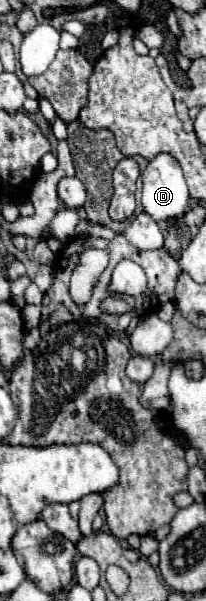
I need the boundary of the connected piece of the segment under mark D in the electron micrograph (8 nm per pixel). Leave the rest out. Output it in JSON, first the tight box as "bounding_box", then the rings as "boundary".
{"bounding_box":[141,156,189,220],"boundary":[[[155,156],[143,172],[143,196],[141,204],[145,212],[155,220],[169,220],[183,216],[189,208],[189,192],[183,180],[179,164],[167,156]]]}

